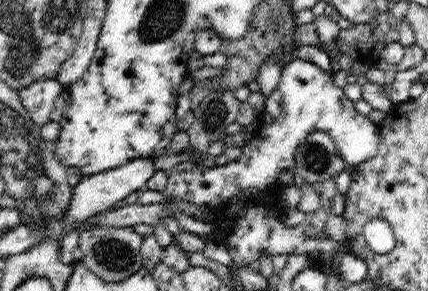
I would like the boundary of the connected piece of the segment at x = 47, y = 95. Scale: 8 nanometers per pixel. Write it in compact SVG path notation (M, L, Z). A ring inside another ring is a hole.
M46 79L26 85L18 89L17 93L33 122L41 128L42 125L48 123L50 113L54 109L55 99L64 90L54 79Z

